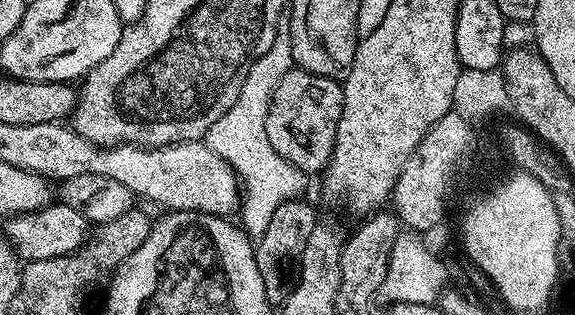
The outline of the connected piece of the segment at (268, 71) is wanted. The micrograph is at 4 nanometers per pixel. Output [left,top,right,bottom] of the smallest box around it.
[205,29,309,240]

